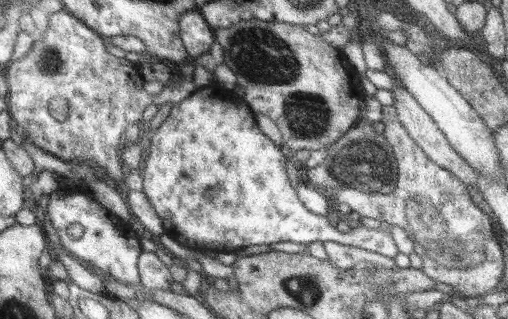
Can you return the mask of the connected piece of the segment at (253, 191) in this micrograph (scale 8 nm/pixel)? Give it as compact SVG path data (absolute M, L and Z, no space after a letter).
M209 87L197 88L186 100L173 106L171 113L151 137L145 147L149 156L145 168L141 171L143 192L156 213L161 217L165 233L173 237L182 246L202 252L218 250L233 253L235 250L259 244L276 242L294 242L308 245L312 242L331 241L347 246L357 246L371 250L383 256L394 258L398 253L394 238L381 228L370 229L362 224L357 227L343 227L336 217L325 217L307 210L295 194L287 172L285 172L285 154L273 140L265 136L247 104L233 94L223 96L219 88L207 96Z

